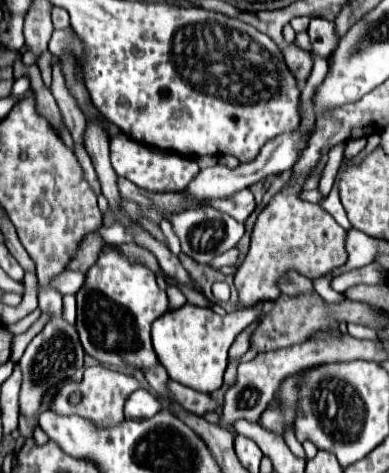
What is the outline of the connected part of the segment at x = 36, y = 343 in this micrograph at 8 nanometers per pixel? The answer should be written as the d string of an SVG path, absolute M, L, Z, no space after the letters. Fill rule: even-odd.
M42 290L38 296L38 308L42 314L48 314L50 320L42 332L28 344L18 366L22 370L22 388L20 388L20 414L34 418L42 408L46 394L58 384L70 380L84 366L84 350L78 340L78 332L62 316L62 296L56 290Z

